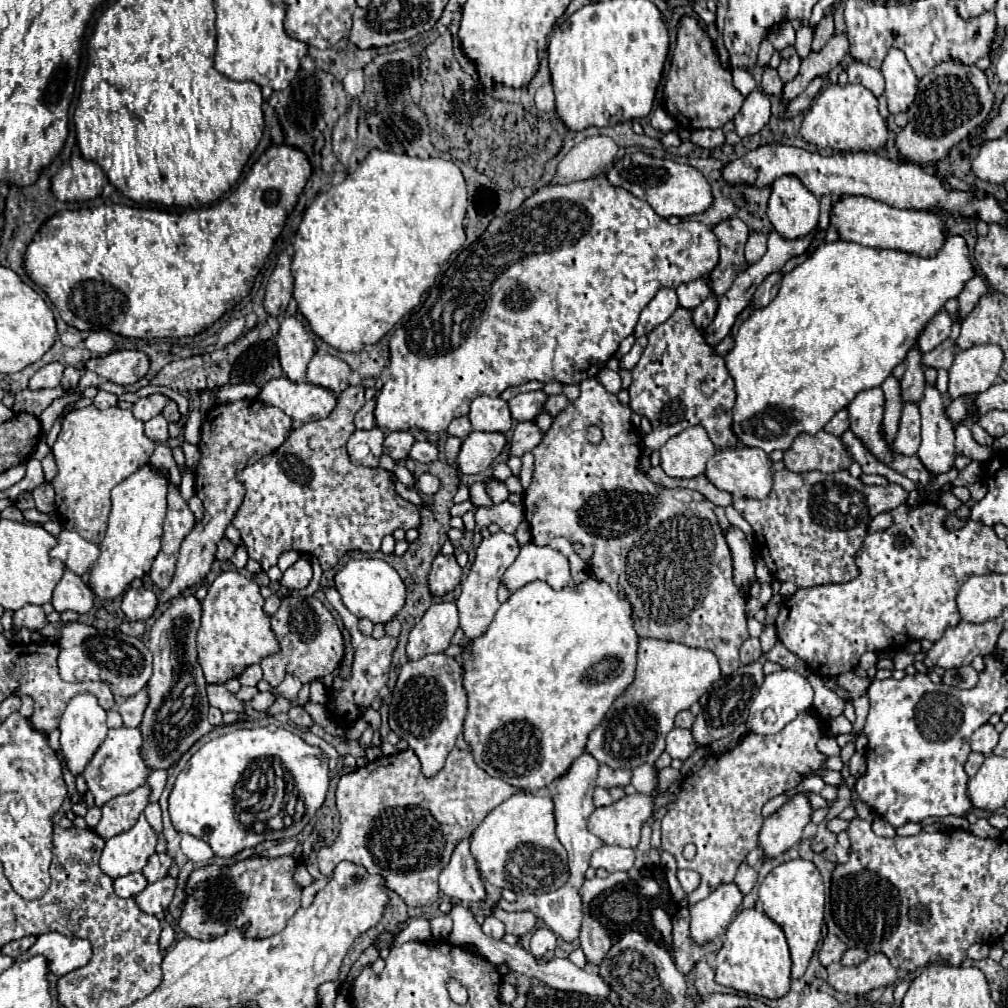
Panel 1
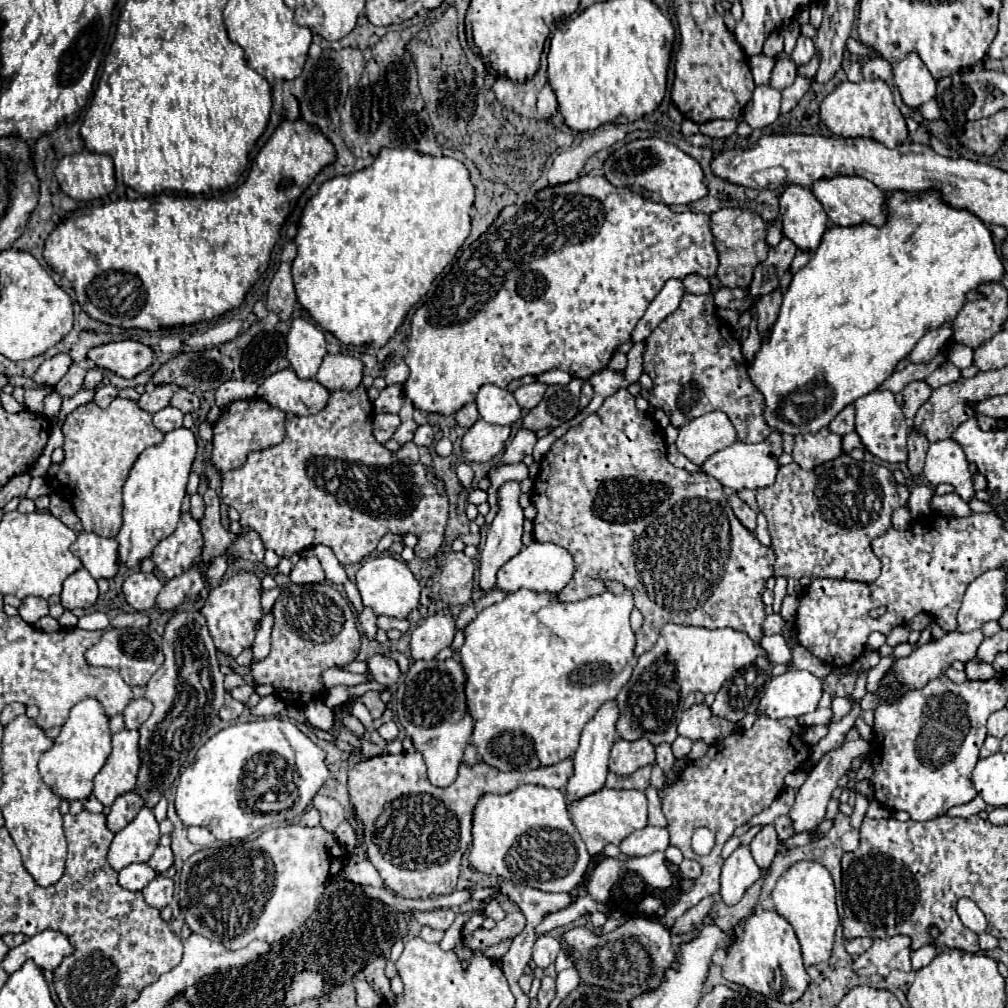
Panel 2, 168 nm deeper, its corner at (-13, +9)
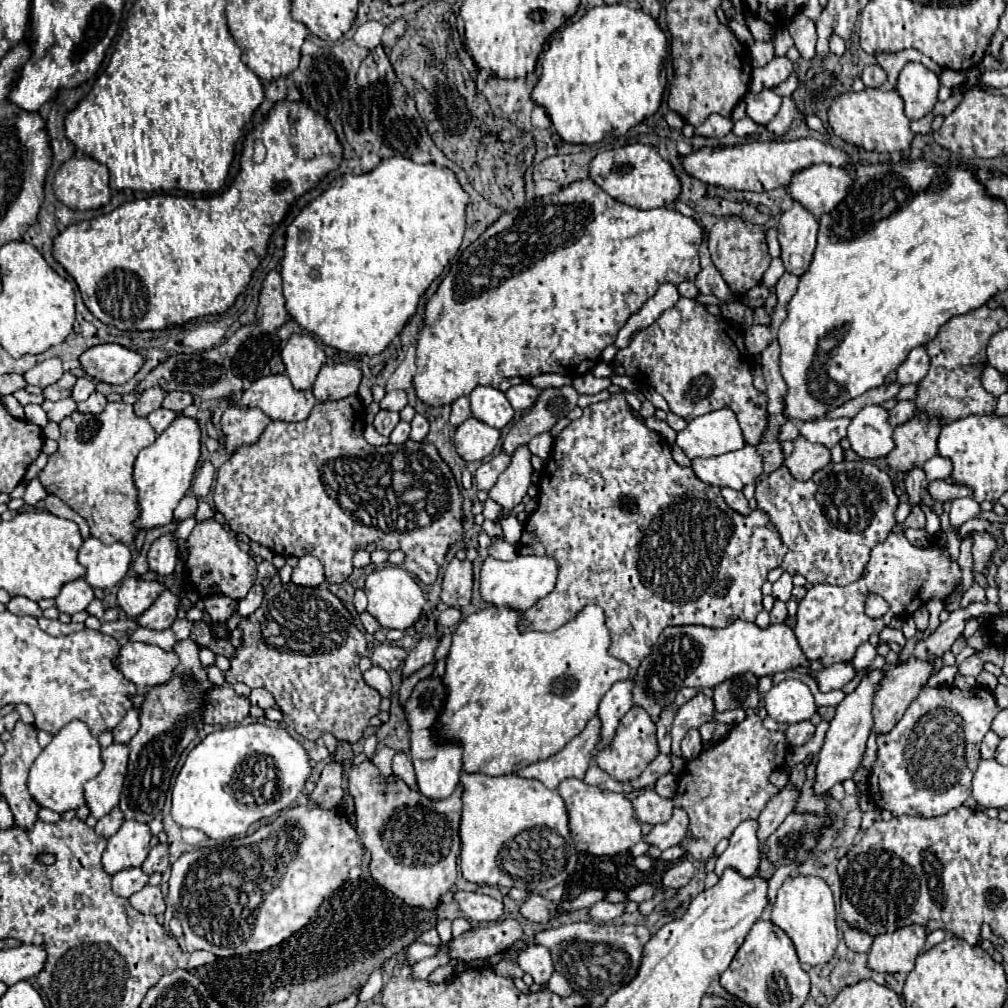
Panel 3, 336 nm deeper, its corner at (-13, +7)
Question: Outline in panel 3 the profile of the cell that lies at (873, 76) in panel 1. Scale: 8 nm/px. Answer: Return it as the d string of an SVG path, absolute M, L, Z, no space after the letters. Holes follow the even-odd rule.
M873 64L873 66L867 66L861 72L861 80L865 82L867 88L881 88L881 86L885 86L887 74L885 74L885 70L879 64Z

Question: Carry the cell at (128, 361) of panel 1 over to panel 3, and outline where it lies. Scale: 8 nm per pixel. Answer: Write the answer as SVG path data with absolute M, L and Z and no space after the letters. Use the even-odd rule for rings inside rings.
M99 344L85 350L79 362L95 380L107 384L125 384L141 370L145 358L137 350L121 344Z

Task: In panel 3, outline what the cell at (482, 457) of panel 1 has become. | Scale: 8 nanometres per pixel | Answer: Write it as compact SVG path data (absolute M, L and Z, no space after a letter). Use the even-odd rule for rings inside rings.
M469 418L463 422L463 426L457 428L453 442L465 462L475 462L491 456L499 438L501 432L497 428L491 428L477 418Z

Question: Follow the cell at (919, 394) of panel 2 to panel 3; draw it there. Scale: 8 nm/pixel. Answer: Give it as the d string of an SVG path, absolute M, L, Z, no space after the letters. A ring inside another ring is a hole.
M901 400L897 402L897 406L893 410L889 410L889 418L891 418L891 426L899 426L907 420L911 420L917 412L915 400Z

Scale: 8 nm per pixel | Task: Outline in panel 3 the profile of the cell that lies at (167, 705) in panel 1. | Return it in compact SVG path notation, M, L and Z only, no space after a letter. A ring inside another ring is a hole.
M191 638L181 640L173 646L173 652L179 656L179 664L173 670L173 676L171 676L169 682L151 686L147 690L145 700L141 704L141 728L129 742L129 750L131 750L131 754L129 754L129 772L127 772L127 778L125 778L121 804L119 804L121 810L125 812L125 820L137 820L137 822L149 824L157 814L161 814L163 804L165 804L165 796L167 796L167 790L169 790L169 784L171 784L173 770L179 762L181 752L189 746L189 742L197 736L199 728L203 726L205 696L207 696L209 690L215 688L215 684L207 676L207 668L199 660L201 646L197 642L193 642Z

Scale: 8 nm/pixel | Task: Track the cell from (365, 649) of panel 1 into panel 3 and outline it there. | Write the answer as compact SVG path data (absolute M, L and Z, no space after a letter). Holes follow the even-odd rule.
M379 644L373 648L373 654L371 654L373 666L379 666L387 672L395 670L405 658L407 658L407 652L397 644Z

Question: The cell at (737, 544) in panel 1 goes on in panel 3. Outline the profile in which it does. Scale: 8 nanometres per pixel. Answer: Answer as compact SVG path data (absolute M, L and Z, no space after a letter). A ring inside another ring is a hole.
M723 488L721 494L723 494L723 498L725 498L725 502L727 502L729 508L733 508L735 512L739 512L739 514L743 514L743 516L751 514L749 502L747 502L747 498L743 496L743 492L737 492L737 490L731 490L731 488Z

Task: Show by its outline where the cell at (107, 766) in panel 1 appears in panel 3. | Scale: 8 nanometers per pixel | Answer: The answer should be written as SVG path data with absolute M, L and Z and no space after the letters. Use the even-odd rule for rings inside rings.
M111 744L103 748L103 764L105 768L85 784L85 800L95 818L103 818L115 806L119 806L125 774L127 774L129 746L127 744Z

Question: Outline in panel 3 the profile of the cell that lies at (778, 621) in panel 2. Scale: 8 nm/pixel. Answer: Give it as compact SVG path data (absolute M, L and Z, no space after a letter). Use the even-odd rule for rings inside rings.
M775 600L775 606L773 606L773 610L769 612L769 616L771 616L771 622L773 622L773 624L785 622L785 618L787 618L787 604Z

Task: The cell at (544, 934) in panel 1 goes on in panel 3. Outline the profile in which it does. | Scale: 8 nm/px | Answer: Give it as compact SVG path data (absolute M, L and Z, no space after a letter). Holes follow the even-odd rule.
M531 944L531 946L527 946L527 948L519 954L517 964L519 964L527 974L531 974L537 984L547 982L547 980L551 978L551 974L553 974L551 952L549 952L545 946L541 946L541 944Z

